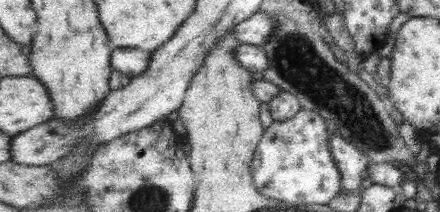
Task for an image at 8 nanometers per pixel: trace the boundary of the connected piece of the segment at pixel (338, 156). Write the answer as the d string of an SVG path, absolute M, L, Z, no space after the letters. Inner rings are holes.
M334 131L331 136L331 151L335 156L333 161L341 172L341 188L360 196L366 184L364 179L367 166L371 164L369 158Z

